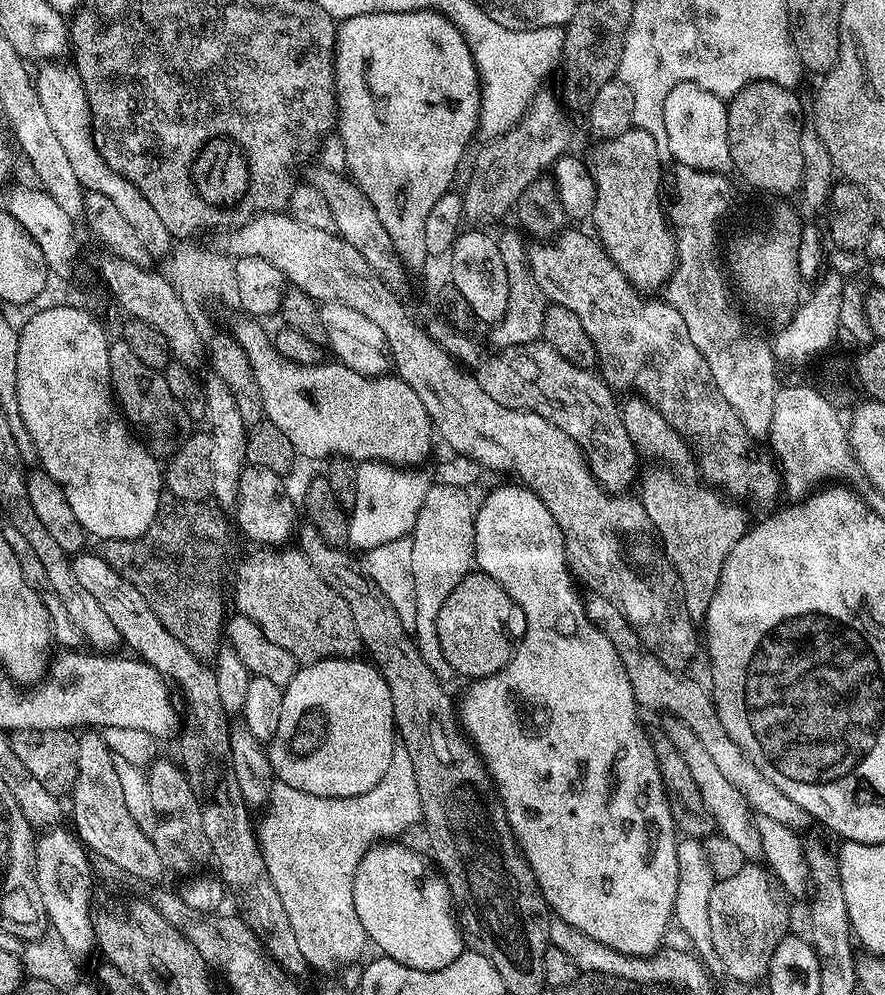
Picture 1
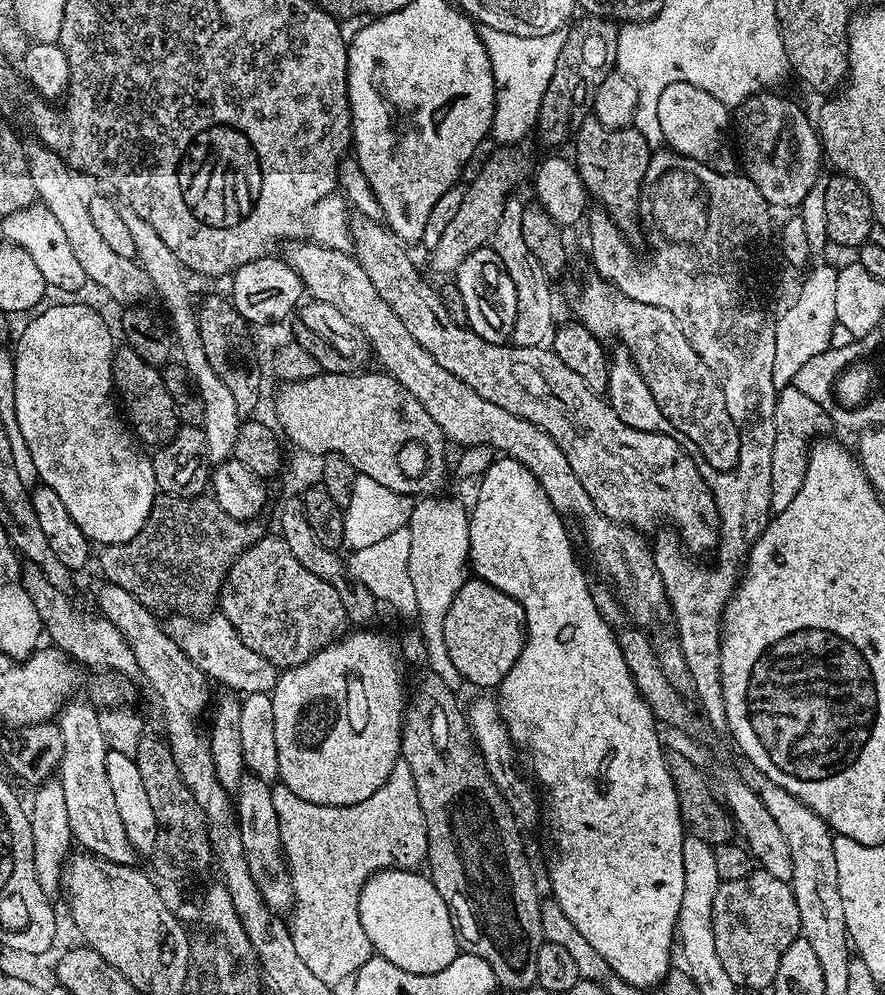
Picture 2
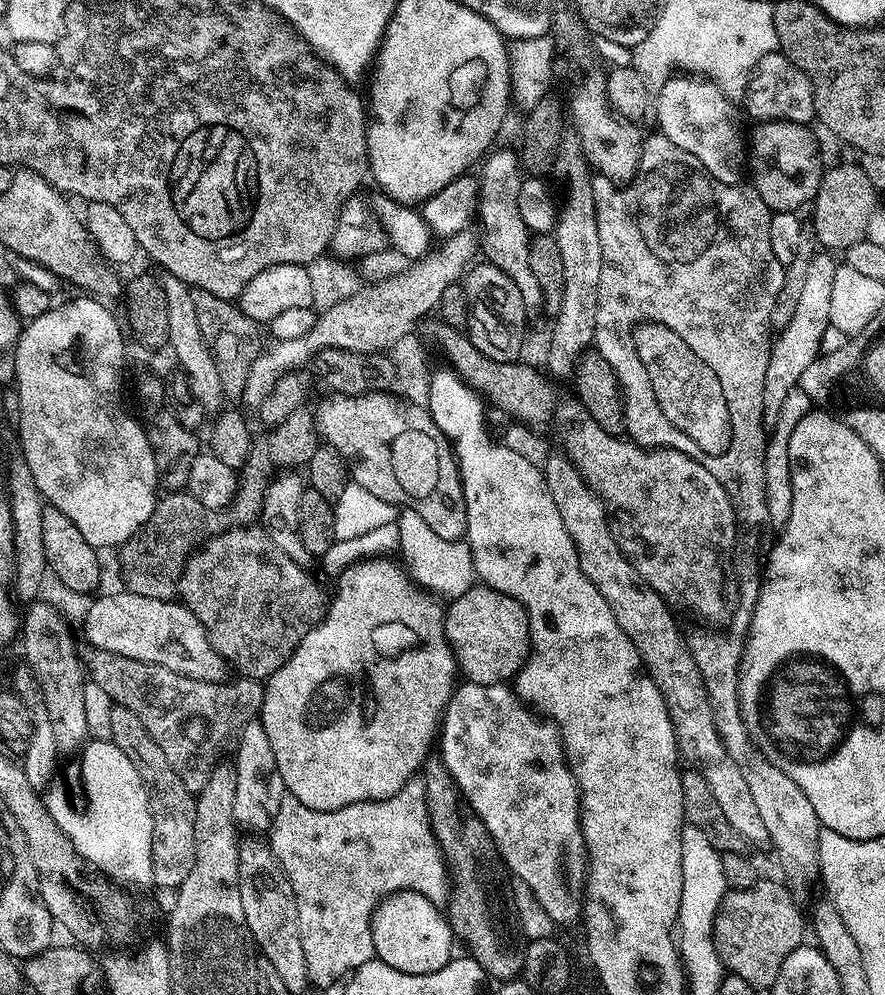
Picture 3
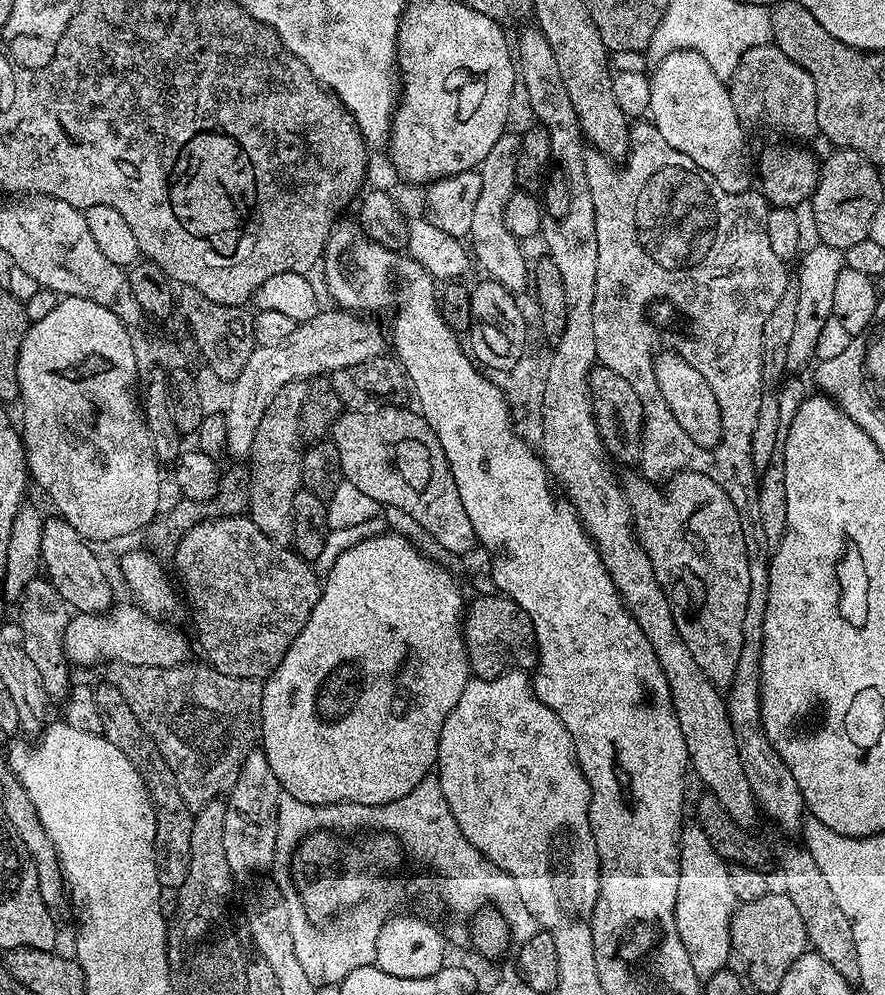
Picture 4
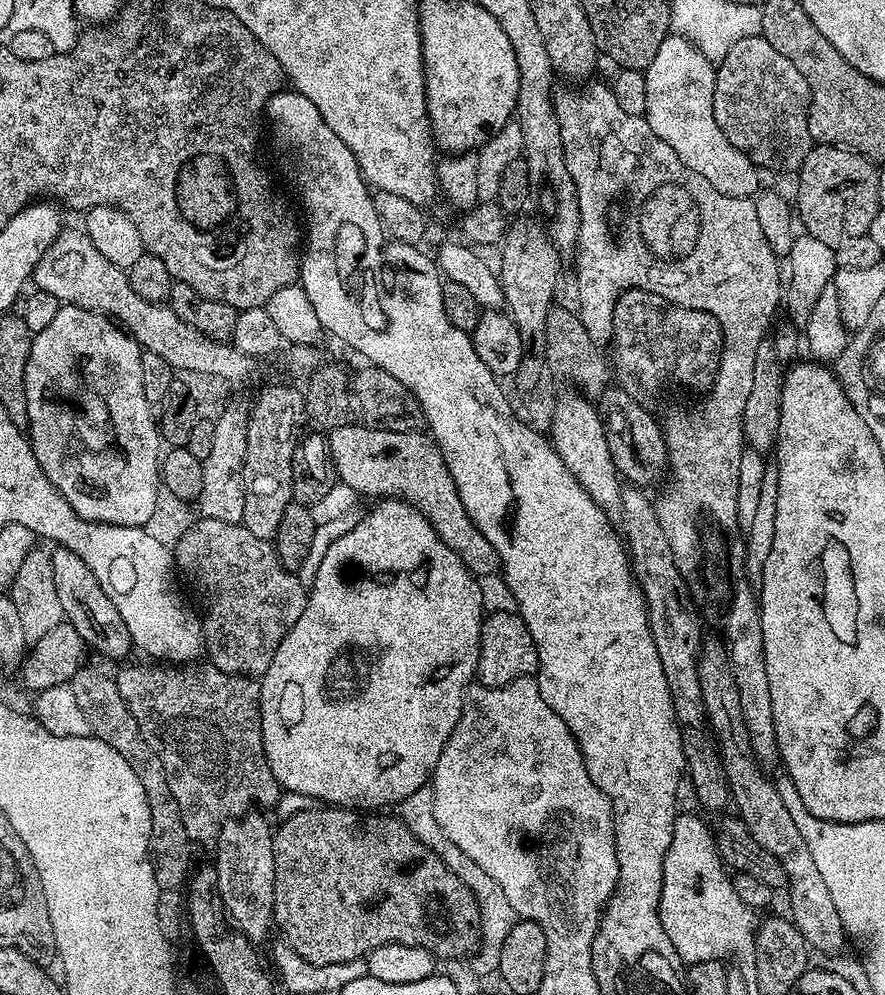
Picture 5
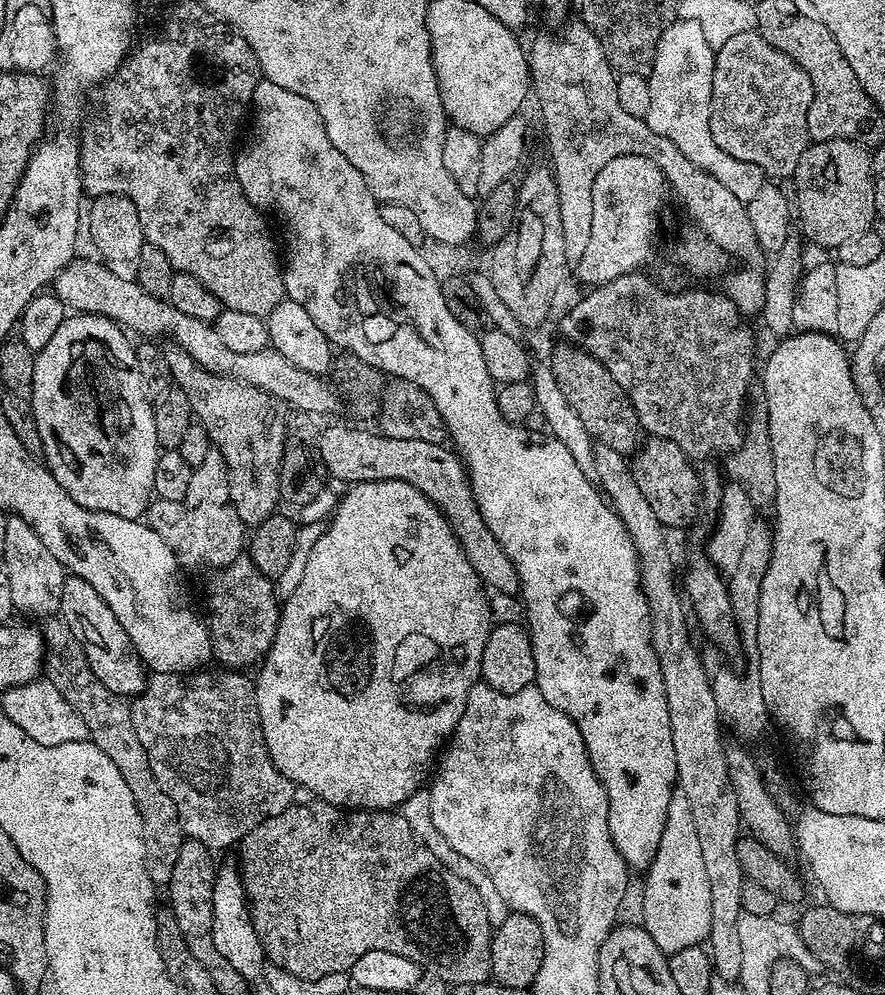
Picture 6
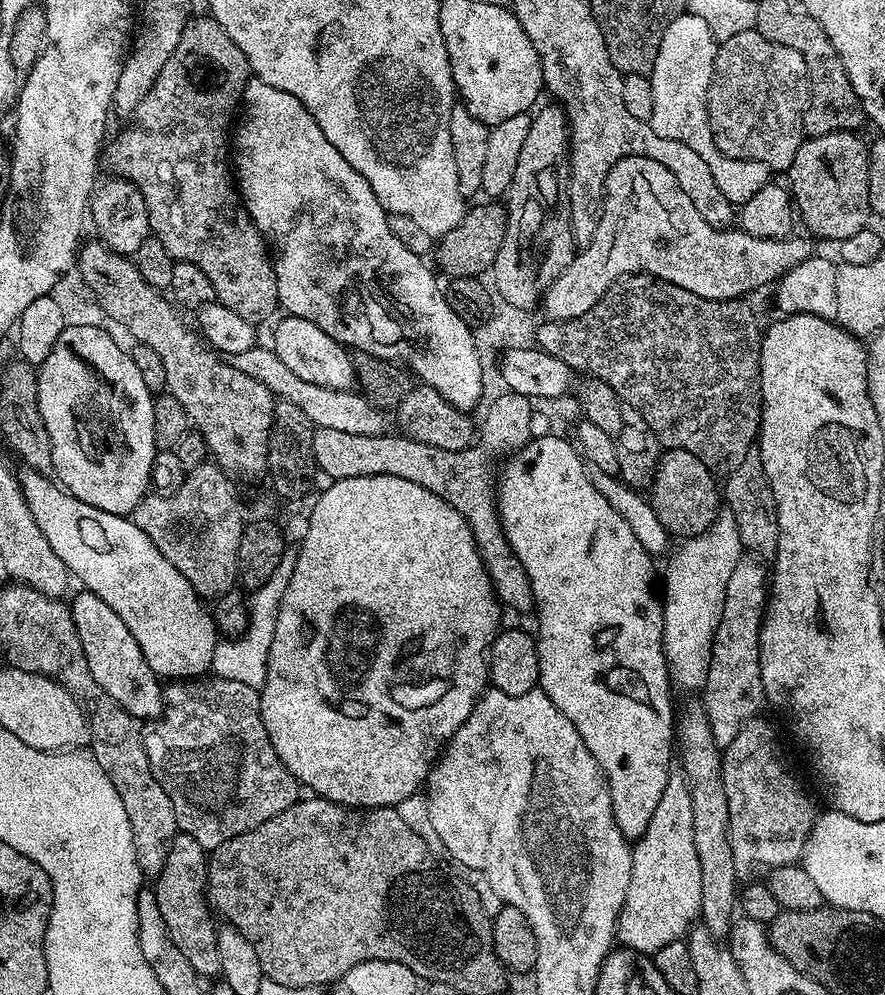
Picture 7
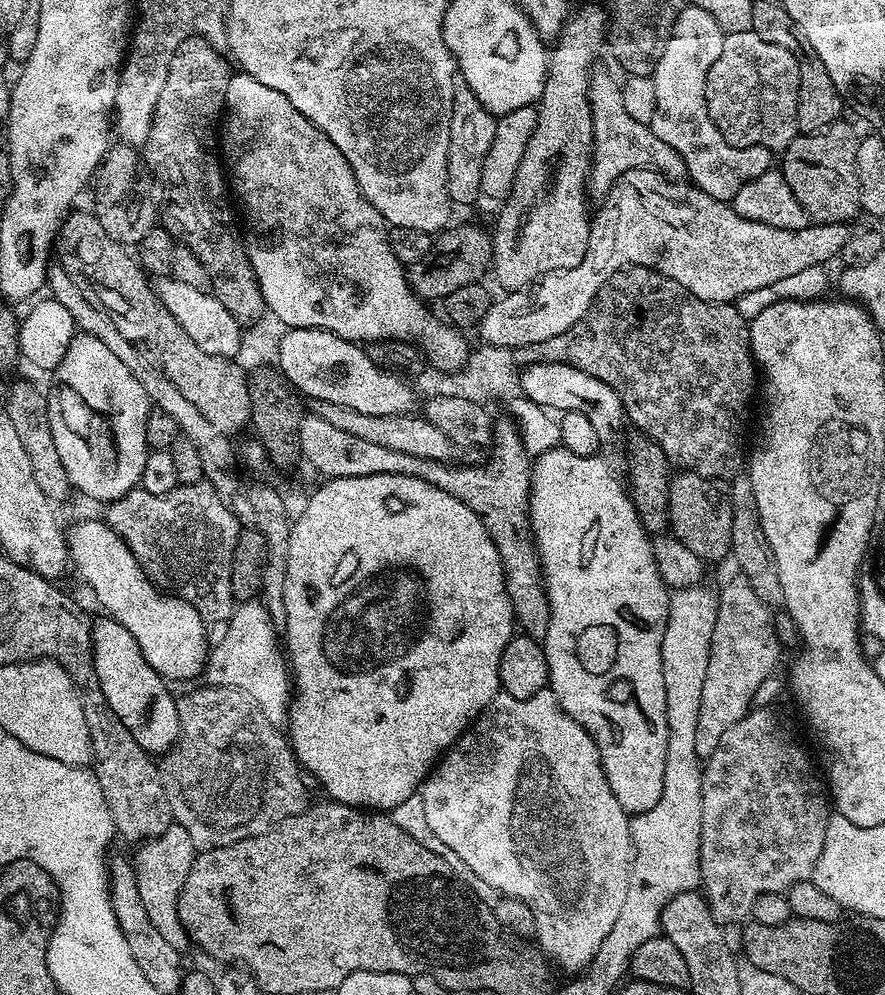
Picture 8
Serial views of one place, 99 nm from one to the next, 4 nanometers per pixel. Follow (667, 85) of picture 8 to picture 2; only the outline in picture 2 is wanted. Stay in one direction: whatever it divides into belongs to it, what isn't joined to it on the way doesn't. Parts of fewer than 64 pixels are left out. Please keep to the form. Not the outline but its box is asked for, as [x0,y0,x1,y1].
[658,82,738,174]

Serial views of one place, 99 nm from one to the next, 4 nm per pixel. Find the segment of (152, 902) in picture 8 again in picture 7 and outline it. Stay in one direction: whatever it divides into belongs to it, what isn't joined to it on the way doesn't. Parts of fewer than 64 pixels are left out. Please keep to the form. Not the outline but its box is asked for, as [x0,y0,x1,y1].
[154,834,220,978]

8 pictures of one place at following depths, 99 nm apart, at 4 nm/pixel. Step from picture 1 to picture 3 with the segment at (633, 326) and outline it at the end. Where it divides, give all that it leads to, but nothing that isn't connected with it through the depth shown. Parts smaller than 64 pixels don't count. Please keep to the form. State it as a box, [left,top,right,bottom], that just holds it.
[634,322,732,458]

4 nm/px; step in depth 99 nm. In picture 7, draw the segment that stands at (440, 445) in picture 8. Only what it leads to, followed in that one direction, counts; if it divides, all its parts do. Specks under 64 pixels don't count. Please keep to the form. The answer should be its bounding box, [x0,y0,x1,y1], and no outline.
[230,346,389,436]

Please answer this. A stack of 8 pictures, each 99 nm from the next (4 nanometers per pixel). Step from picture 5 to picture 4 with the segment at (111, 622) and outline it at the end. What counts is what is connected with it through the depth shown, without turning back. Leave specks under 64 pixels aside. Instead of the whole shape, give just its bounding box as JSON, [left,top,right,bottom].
[40,514,113,614]

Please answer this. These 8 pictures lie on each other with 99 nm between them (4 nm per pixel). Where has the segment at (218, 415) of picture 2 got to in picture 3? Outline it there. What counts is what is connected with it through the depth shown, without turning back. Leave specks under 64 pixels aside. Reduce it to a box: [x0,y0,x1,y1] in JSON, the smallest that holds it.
[159,274,226,410]

